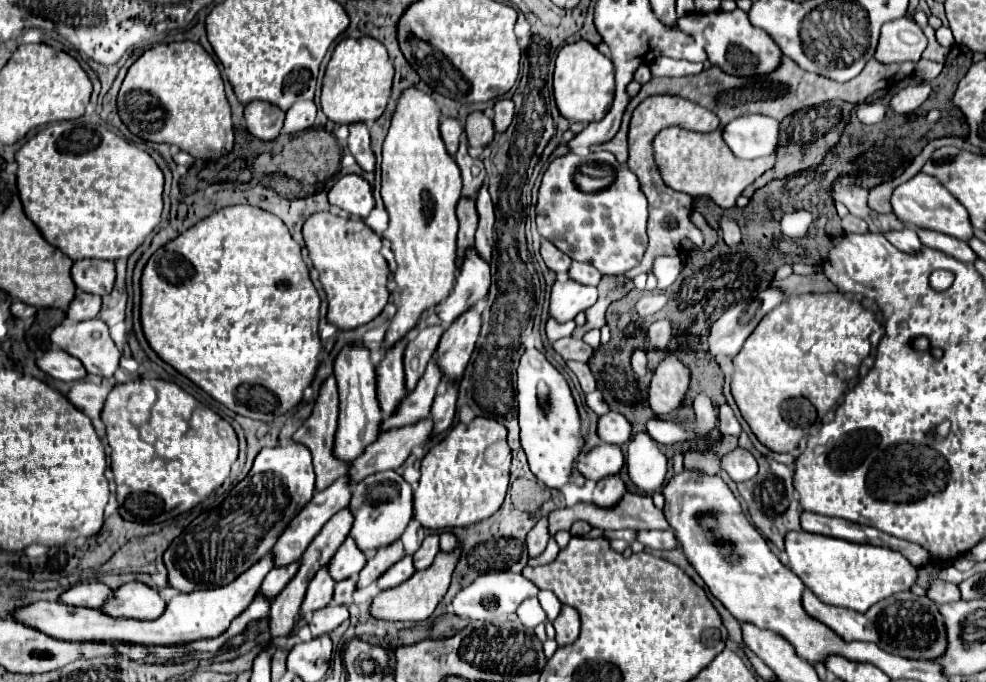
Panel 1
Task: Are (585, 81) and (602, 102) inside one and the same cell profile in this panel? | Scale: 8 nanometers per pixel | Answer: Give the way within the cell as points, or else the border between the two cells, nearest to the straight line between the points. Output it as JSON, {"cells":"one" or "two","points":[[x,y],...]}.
{"cells":"one","points":[[593,91]]}

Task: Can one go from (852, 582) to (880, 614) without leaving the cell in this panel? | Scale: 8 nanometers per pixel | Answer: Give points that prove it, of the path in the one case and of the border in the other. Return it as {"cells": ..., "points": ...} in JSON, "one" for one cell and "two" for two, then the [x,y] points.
{"cells":"two","points":[[815,594],[826,604],[843,606],[844,608],[856,610],[856,612],[867,612],[880,600],[885,600],[900,592],[910,591]]}

